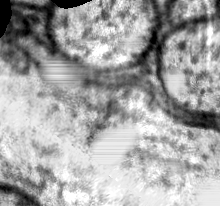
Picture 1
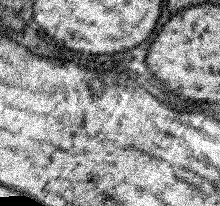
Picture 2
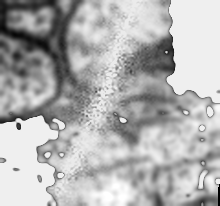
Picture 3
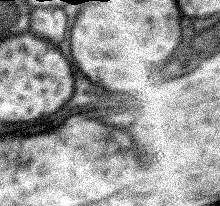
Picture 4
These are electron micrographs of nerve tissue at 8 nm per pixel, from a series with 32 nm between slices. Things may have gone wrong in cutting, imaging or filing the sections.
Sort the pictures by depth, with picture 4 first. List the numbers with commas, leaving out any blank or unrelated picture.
4, 3, 2, 1

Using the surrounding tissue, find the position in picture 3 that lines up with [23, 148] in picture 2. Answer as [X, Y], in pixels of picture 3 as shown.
[180, 159]

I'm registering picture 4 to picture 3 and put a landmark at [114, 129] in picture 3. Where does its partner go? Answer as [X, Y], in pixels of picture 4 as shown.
[132, 151]

